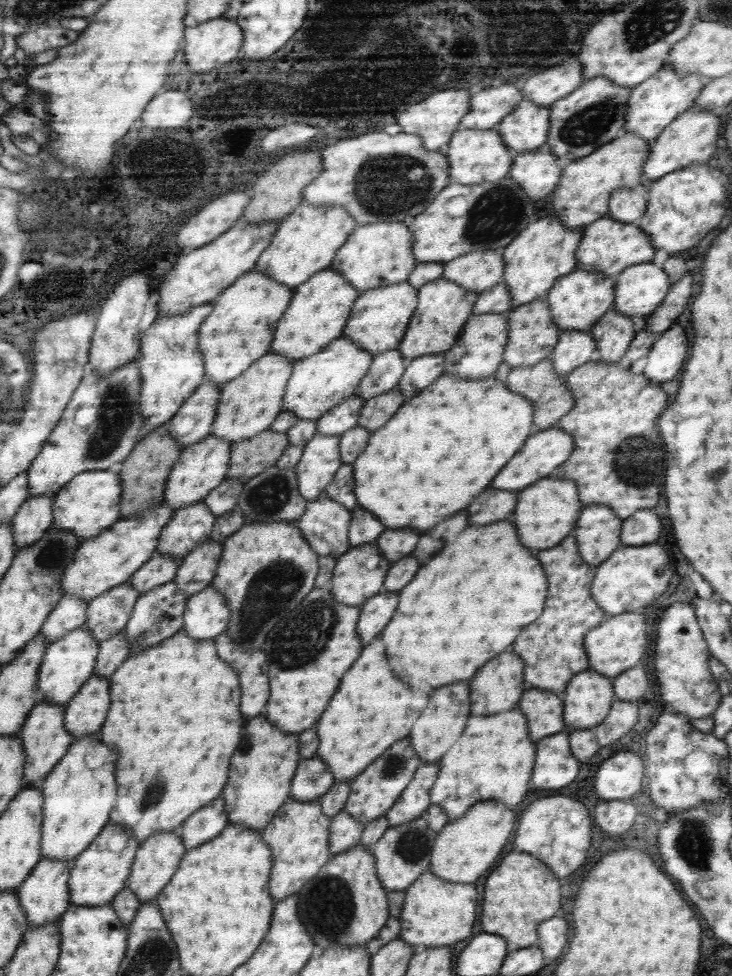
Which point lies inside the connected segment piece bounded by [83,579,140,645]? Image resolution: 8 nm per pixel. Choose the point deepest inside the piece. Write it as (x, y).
(107, 614)

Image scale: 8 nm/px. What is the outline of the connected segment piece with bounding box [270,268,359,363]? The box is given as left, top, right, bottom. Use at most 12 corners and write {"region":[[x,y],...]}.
{"region":[[331,268],[293,291],[270,351],[294,363],[343,334],[359,293]]}

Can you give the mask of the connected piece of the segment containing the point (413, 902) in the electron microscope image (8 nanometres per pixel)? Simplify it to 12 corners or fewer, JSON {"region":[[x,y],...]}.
{"region":[[425,871],[405,890],[412,949],[472,934],[478,894]]}

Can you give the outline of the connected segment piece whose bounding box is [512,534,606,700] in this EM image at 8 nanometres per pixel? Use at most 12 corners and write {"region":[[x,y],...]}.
{"region":[[574,534],[536,554],[542,616],[512,646],[524,680],[563,700],[606,612]]}

